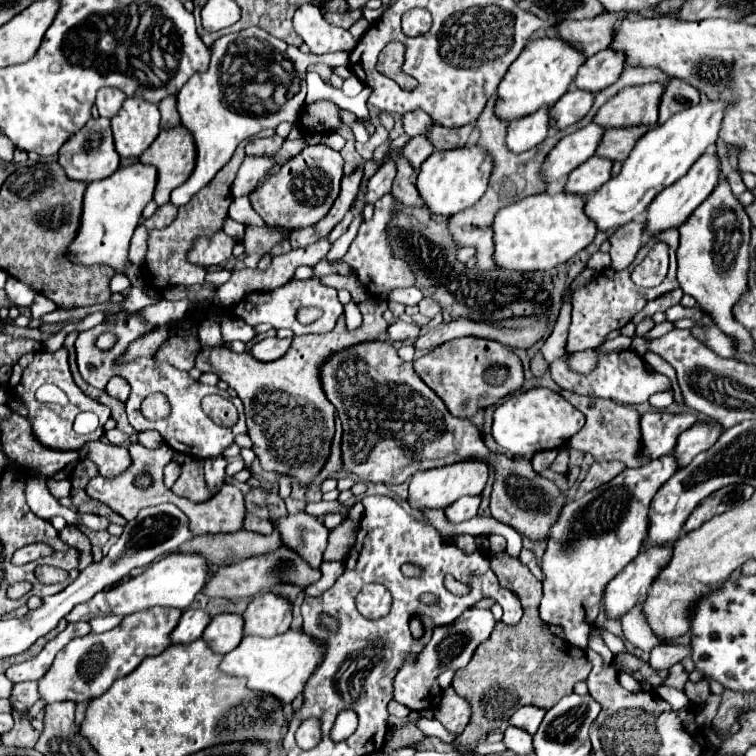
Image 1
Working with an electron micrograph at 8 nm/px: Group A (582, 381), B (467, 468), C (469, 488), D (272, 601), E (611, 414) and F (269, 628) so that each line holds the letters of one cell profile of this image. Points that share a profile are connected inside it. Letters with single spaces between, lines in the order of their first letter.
A
B C
D F
E

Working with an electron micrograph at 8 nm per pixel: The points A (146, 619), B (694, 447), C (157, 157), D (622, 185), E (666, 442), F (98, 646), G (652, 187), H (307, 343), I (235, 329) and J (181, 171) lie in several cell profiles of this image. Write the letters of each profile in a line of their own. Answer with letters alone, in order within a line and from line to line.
A F
B
C J
D G
E
H
I

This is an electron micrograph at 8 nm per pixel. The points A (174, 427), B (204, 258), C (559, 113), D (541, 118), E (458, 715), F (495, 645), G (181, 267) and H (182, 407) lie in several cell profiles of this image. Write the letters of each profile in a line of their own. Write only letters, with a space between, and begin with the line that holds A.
A H
B
C
D
E
F
G

